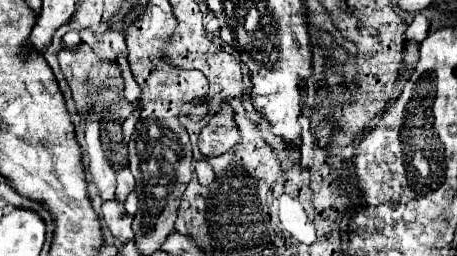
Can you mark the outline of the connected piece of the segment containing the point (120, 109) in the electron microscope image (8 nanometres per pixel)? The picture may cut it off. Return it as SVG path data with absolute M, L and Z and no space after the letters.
M81 42L77 44L75 48L61 48L61 52L57 54L59 58L59 66L61 66L61 72L71 88L71 94L73 94L73 102L75 102L75 108L77 108L77 114L79 116L87 116L87 114L99 114L101 120L101 128L105 128L109 122L115 122L115 124L121 124L129 114L141 110L137 104L131 104L125 100L125 82L123 82L123 76L121 76L121 68L117 62L111 62L111 60L101 60L91 48L89 44Z

